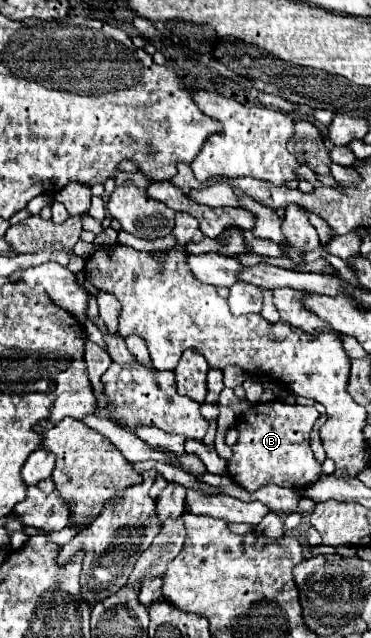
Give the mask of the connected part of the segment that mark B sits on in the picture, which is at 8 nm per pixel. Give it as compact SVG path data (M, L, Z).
M281 400L267 404L259 402L249 412L239 414L235 422L239 438L233 444L233 456L227 462L229 478L247 492L255 492L267 484L285 486L291 490L313 484L319 474L319 462L313 458L309 434L317 418L319 412L315 406L283 404Z

